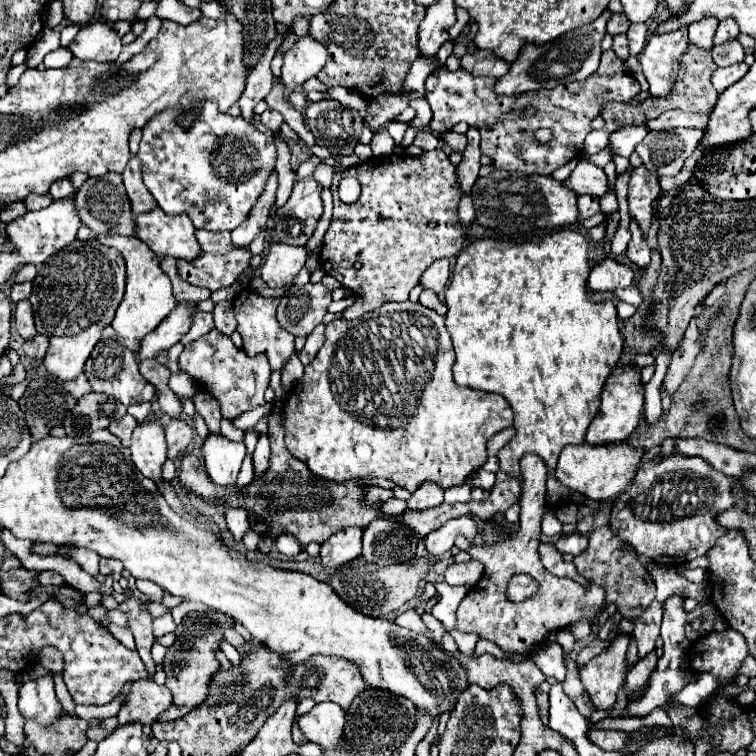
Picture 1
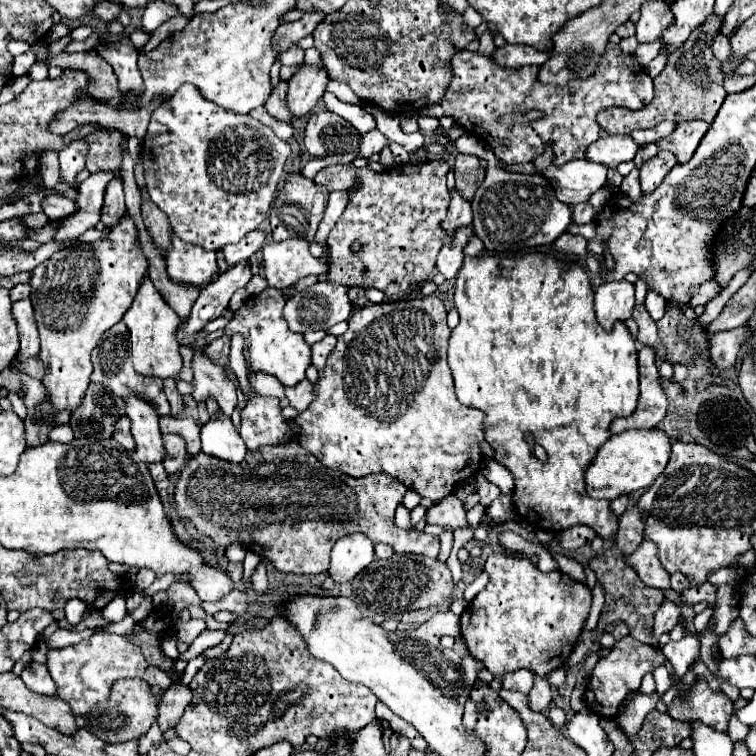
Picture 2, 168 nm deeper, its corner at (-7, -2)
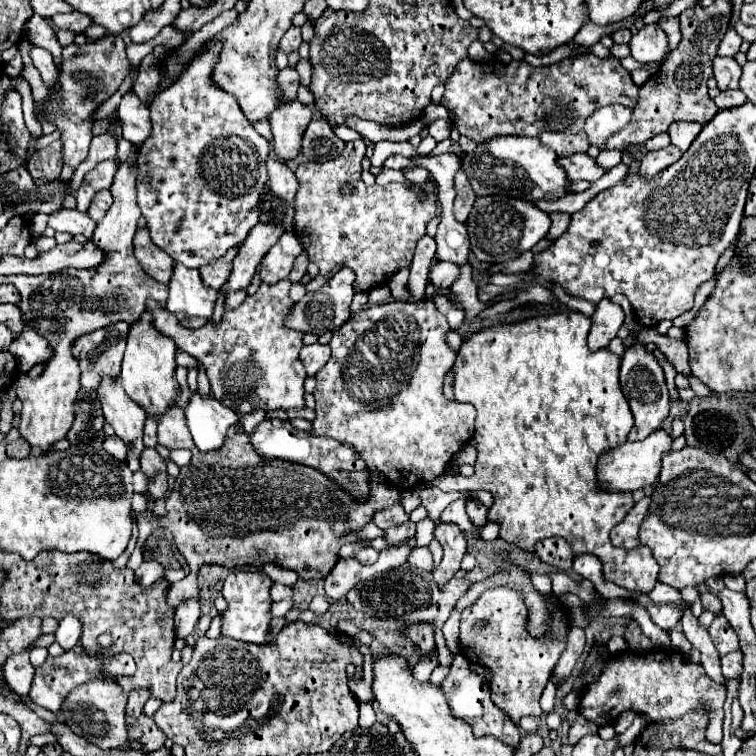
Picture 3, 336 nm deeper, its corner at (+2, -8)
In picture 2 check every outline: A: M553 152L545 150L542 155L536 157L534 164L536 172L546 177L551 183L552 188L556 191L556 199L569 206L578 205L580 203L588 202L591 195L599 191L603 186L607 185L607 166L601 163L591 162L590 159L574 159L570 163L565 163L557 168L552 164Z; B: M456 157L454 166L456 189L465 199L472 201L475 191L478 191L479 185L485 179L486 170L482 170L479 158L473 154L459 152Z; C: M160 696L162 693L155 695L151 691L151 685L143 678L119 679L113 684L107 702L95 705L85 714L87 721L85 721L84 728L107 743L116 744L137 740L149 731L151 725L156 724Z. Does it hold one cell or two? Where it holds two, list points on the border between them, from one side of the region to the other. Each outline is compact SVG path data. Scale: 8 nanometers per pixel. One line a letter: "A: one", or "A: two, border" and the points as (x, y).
A: one
B: one
C: one

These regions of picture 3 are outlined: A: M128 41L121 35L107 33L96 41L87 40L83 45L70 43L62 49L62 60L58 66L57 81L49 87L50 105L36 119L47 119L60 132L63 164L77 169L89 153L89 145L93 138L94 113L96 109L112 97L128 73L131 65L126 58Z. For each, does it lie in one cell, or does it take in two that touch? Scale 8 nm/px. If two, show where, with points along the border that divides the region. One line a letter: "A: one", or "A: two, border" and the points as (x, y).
A: one

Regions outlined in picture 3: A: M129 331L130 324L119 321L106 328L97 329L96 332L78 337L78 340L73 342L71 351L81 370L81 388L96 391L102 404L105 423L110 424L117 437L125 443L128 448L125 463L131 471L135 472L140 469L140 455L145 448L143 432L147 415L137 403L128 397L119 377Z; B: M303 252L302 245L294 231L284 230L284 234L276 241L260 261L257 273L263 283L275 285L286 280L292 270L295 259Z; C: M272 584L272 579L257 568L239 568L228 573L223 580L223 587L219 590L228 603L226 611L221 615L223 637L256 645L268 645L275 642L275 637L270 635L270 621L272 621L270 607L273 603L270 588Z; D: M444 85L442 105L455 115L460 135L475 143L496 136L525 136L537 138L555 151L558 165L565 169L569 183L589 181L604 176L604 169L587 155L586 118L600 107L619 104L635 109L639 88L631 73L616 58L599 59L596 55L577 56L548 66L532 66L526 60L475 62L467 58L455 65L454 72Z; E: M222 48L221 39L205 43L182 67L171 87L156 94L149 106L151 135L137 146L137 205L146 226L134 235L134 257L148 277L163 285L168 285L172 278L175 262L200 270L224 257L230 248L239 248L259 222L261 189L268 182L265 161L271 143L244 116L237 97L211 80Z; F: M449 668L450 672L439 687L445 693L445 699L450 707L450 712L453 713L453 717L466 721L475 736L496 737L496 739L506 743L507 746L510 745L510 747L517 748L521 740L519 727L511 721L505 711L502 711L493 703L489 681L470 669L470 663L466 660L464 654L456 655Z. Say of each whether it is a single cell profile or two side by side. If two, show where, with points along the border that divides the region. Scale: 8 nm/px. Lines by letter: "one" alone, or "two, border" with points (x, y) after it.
A: two, border (118, 376), (103, 375), (95, 390)
B: one
C: one
D: two, border (585, 153), (578, 152), (570, 156), (557, 157)
E: two, border (145, 228), (149, 237), (174, 262)
F: one

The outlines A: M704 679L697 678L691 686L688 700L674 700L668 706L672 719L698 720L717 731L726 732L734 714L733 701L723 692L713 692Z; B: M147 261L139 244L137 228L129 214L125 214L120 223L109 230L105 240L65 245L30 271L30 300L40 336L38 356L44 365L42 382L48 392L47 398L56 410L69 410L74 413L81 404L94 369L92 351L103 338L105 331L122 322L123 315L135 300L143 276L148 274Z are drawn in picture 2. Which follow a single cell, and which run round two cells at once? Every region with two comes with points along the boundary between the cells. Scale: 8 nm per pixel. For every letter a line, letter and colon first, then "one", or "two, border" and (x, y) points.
A: one
B: one

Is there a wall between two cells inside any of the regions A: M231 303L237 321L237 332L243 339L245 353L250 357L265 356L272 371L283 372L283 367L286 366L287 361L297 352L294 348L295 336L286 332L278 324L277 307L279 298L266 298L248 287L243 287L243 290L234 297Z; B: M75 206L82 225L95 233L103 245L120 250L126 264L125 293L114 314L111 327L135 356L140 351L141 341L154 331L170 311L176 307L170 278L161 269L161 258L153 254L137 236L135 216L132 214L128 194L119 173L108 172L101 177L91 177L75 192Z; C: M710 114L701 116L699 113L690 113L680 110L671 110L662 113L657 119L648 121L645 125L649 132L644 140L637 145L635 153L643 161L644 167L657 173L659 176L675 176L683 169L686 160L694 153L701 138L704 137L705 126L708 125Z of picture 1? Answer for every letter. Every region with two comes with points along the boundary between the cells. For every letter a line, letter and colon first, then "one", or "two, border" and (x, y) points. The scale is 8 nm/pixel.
A: one
B: two, border (96, 234), (99, 232), (112, 232), (134, 235)
C: two, border (703, 130), (697, 127), (678, 127), (649, 131)

